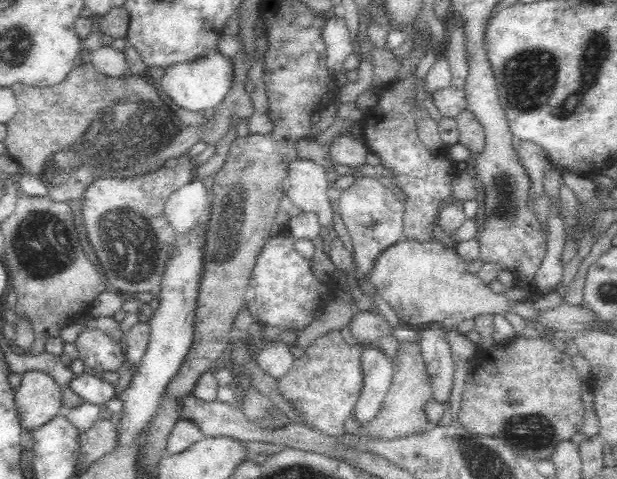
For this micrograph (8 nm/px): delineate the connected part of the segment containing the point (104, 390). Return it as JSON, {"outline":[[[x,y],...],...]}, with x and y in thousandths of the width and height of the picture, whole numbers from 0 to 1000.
{"outline":[[[128,781],[120,785],[110,804],[138,839],[154,846],[169,843],[175,835],[191,831],[191,802],[182,802],[175,793],[159,789],[149,781]]]}

